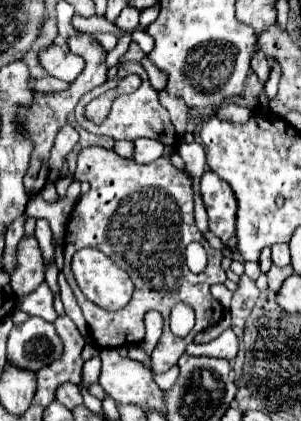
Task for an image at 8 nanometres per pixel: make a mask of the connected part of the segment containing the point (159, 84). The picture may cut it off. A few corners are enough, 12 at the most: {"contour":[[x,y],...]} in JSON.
{"contour":[[143,58],[141,64],[149,68],[149,80],[155,90],[163,90],[167,76]]}

